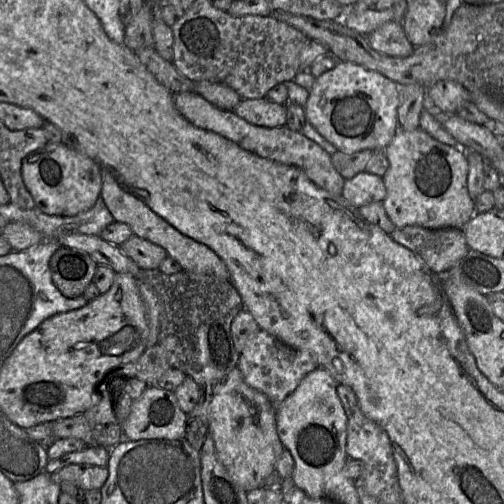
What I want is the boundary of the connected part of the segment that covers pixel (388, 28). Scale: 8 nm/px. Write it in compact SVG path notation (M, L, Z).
M389 21L365 36L370 46L377 52L392 56L409 56L414 46L409 41L401 23Z

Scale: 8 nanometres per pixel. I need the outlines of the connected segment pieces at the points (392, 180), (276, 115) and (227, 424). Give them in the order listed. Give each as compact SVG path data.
M417 128L413 131L398 129L383 152L389 167L382 176L386 188L386 196L382 202L396 228L405 226L419 226L427 229L463 228L474 216L475 199L468 192L468 161L465 149L443 144Z
M268 98L242 99L234 113L247 122L261 127L280 127L286 124L286 107Z
M237 366L215 386L207 420L217 457L231 478L247 492L266 487L284 449L276 430L276 407L265 394L245 383Z

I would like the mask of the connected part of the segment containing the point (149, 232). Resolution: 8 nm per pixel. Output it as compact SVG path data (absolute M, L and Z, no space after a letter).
M102 168L101 175L100 198L104 201L115 221L126 223L130 226L134 235L164 248L167 255L180 264L182 270L229 279L229 271L225 263L209 247L179 232L153 212L144 202L124 190L107 169Z

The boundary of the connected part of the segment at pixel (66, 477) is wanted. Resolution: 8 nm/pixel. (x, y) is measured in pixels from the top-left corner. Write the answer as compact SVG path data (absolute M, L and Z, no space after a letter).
M71 464L51 474L51 479L61 484L68 481L84 491L100 490L108 478L107 467Z

